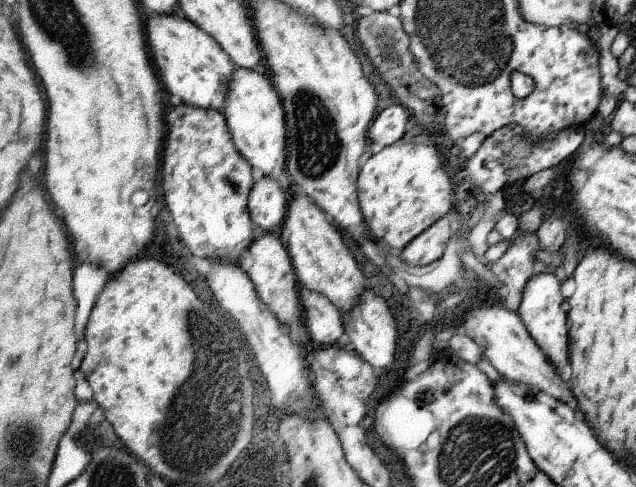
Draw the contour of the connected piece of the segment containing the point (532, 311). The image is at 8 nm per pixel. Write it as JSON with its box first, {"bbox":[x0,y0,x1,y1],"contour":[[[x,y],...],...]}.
{"bbox":[518,272,570,376],"contour":[[[546,272],[544,274],[538,274],[538,276],[532,276],[528,280],[528,284],[524,286],[518,314],[520,314],[522,322],[528,328],[528,334],[534,338],[534,342],[540,346],[540,350],[548,356],[548,360],[556,368],[556,374],[560,376],[562,368],[568,362],[566,360],[566,344],[570,344],[570,342],[566,342],[566,324],[564,324],[566,322],[566,316],[560,310],[562,296],[560,296],[560,282],[556,278],[558,276],[546,274]]]}

